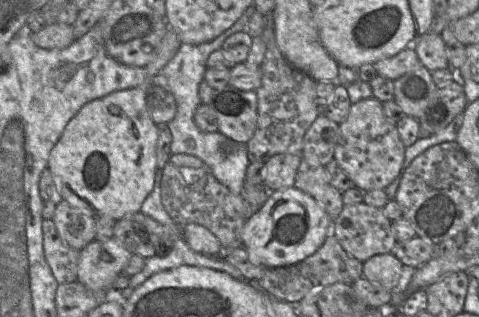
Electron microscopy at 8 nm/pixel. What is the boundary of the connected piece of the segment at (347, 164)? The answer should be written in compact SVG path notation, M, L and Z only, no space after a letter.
M371 97L351 104L347 117L339 124L338 143L333 159L356 188L363 192L384 190L398 176L405 149L396 124L390 122L384 114L382 102Z

